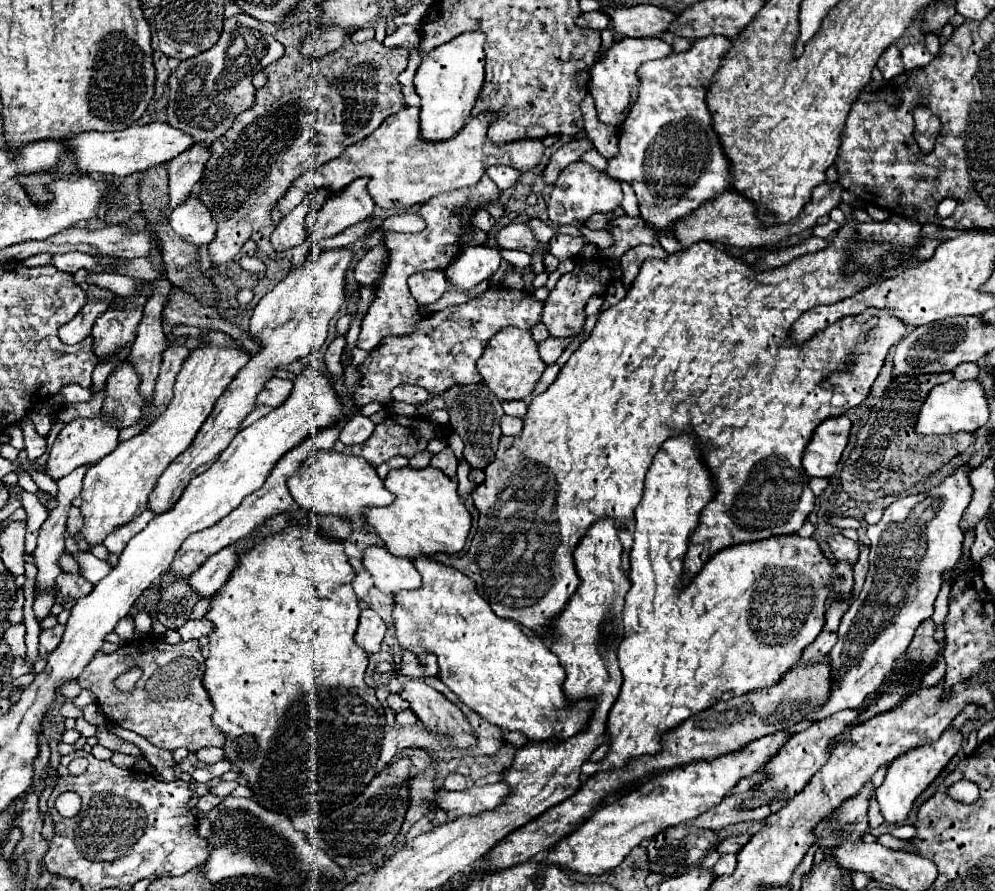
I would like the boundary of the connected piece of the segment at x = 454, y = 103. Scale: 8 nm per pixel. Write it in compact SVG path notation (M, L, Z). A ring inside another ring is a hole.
M470 31L424 55L414 77L416 93L422 99L420 139L434 143L452 139L464 127L484 83L484 39L482 31Z

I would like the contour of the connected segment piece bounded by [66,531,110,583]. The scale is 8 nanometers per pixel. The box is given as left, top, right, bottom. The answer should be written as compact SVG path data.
M66 531L66 551L76 559L76 563L80 565L80 573L84 575L84 579L88 579L90 583L98 583L100 579L104 579L110 573L110 565L108 561L100 561L96 559L92 553L82 551L76 543L76 539Z

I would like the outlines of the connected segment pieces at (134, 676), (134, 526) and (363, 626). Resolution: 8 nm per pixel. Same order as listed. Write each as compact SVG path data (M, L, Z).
M130 669L130 671L126 671L120 679L116 679L116 685L118 685L118 689L122 689L122 691L130 691L130 689L134 687L134 683L138 681L138 677L140 677L140 671L138 671L138 669Z
M144 511L140 517L136 517L134 521L130 521L130 523L126 523L126 525L122 525L122 527L118 527L106 541L104 541L104 545L106 545L106 549L110 551L110 553L114 553L114 555L120 555L122 551L124 551L124 547L126 547L126 543L136 535L136 533L140 533L146 525L148 525L148 521L152 519L154 515L152 515L152 511Z
M364 609L360 613L360 625L358 625L358 631L356 631L356 643L366 653L376 653L376 651L380 651L380 643L384 639L384 631L386 631L386 625L376 615L376 611Z

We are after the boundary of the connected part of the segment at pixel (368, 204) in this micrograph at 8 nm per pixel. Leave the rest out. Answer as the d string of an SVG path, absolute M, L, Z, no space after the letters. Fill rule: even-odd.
M356 179L342 191L342 195L328 197L322 209L312 211L306 219L308 235L314 241L322 241L368 219L374 211L374 201L370 199L366 183L368 179Z

